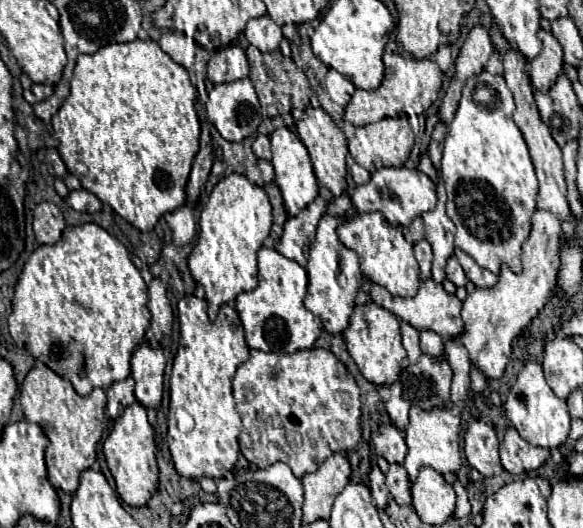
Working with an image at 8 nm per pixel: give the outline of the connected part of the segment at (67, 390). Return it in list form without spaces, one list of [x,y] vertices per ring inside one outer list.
[[[37,364],[25,378],[19,394],[21,408],[29,422],[37,422],[49,438],[49,446],[45,450],[45,464],[49,482],[53,488],[63,490],[65,494],[75,494],[79,488],[79,474],[93,466],[97,458],[97,444],[103,436],[103,428],[107,422],[105,404],[107,396],[103,388],[93,388],[89,396],[79,396],[71,382],[57,376],[51,368]]]

